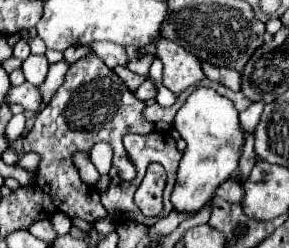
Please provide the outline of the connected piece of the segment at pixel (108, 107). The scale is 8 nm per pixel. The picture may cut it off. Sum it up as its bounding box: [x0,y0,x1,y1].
[23,56,155,224]

